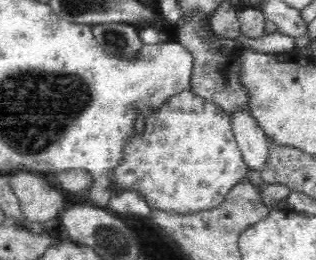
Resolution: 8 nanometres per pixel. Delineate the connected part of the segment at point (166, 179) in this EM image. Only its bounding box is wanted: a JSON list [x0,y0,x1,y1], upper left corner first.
[112,89,248,215]

